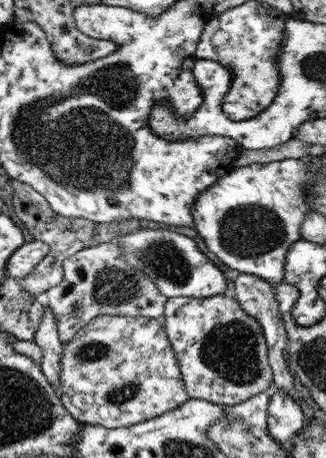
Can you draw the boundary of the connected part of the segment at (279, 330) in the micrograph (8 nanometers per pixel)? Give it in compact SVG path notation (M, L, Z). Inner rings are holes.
M240 273L234 282L234 297L236 297L236 301L240 302L240 307L246 312L246 315L256 319L258 325L262 327L266 345L268 345L268 361L273 372L275 388L286 391L286 394L289 394L293 399L296 398L292 374L284 355L284 350L287 349L288 345L287 332L282 322L272 285L260 277L254 277L253 274Z

